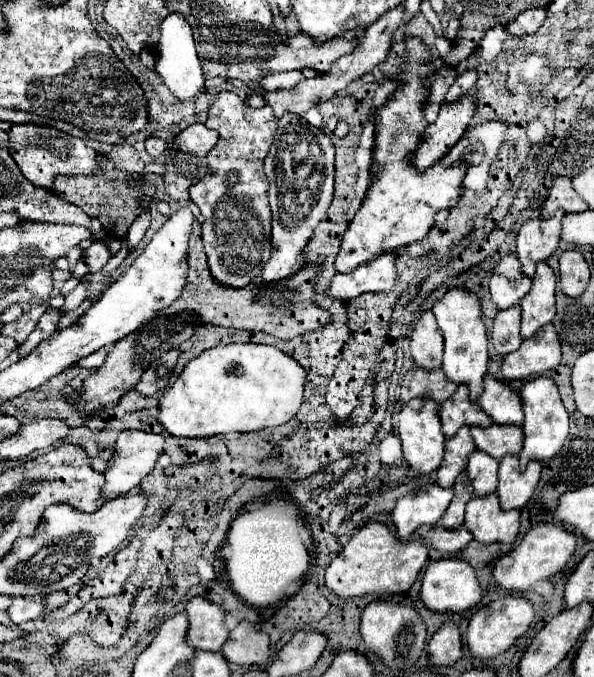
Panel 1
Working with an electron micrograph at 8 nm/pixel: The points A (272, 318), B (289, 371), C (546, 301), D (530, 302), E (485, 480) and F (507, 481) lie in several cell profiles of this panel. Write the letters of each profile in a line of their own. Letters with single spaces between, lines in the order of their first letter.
A
B
C D
E
F

